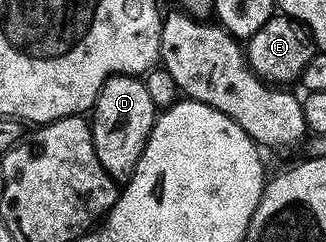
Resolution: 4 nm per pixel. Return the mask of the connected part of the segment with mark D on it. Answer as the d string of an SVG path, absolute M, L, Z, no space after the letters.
M128 73L109 77L103 83L97 102L91 110L95 155L99 155L99 163L105 168L107 175L111 175L118 183L131 179L159 112L158 106L153 106L152 91L141 81L144 80L140 76Z

